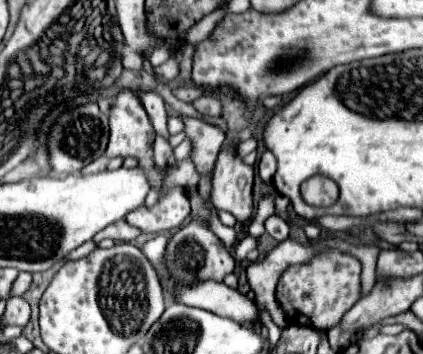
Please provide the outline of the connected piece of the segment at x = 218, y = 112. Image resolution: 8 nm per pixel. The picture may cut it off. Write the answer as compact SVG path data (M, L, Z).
M200 96L192 104L204 116L222 116L222 102L216 96Z

